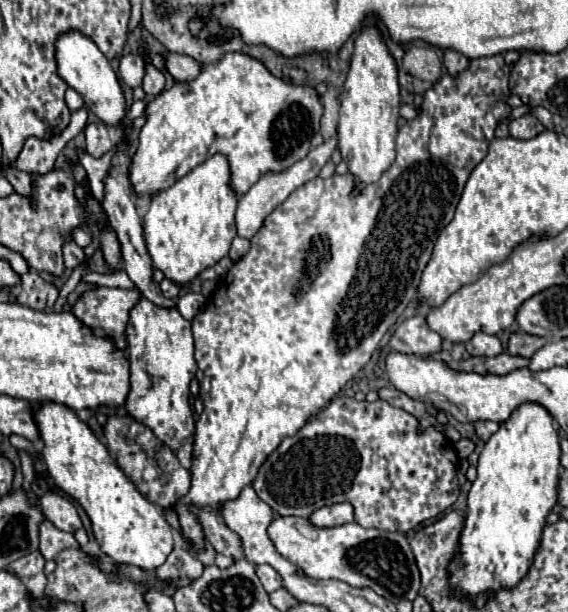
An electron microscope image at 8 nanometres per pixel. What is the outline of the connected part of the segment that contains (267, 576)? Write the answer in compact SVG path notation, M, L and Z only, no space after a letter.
M269 564L257 566L257 576L259 576L259 580L261 580L261 584L263 584L263 588L265 588L267 592L275 592L275 590L279 590L279 588L283 586L283 578L281 578L279 572L277 572L275 568L271 568Z

